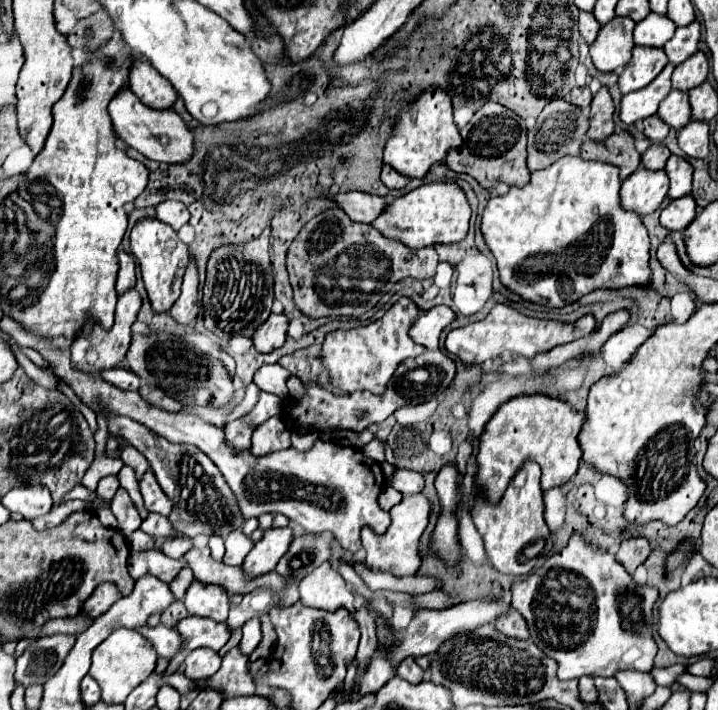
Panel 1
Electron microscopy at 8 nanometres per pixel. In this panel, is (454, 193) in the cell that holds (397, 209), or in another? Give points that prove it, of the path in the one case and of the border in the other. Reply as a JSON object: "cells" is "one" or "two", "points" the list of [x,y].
{"cells":"one","points":[[424,206]]}

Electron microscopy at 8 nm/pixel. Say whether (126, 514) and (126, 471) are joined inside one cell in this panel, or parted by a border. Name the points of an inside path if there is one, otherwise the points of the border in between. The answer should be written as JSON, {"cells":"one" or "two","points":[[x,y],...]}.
{"cells":"two","points":[[120,487],[127,489],[127,492],[129,493],[133,503],[135,503],[135,506],[137,507],[139,514],[141,515],[142,521]]}

